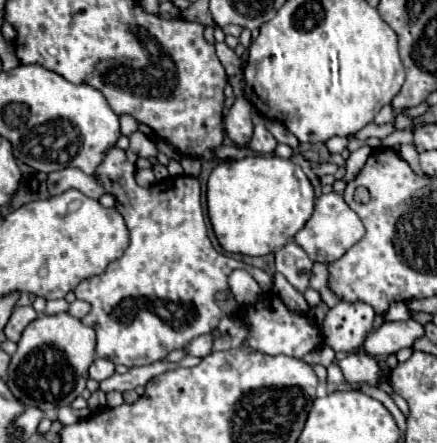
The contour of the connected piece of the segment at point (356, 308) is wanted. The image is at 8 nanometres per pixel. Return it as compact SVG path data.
M339 301L333 309L329 309L323 321L323 337L325 343L335 351L361 351L365 337L373 323L373 309L367 303L345 303Z

